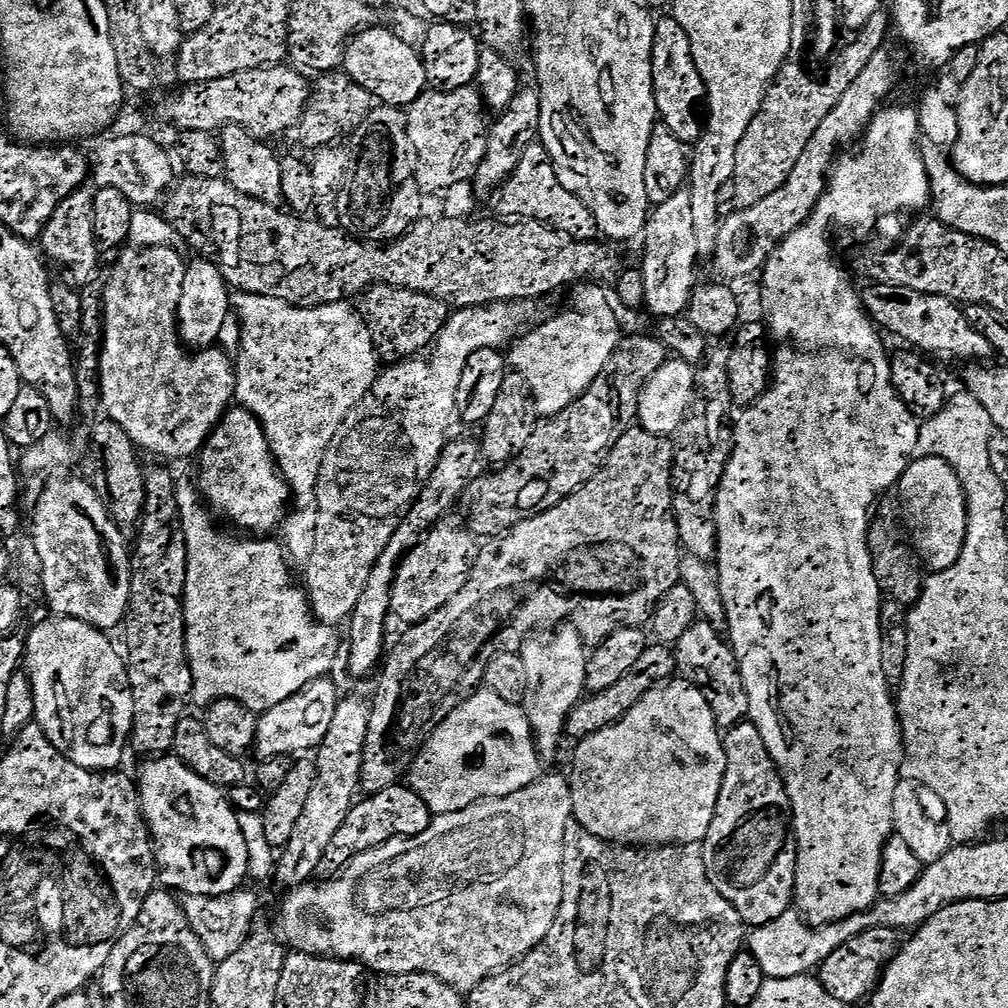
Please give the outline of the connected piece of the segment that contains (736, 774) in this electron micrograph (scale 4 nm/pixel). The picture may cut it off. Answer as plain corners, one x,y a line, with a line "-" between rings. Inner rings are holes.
741,722
723,733
724,745
724,777
720,783
718,802
714,806
714,814
710,826
702,841
702,855
706,878
714,886
722,899
727,900
740,915
739,923
748,924
749,929
761,928
764,924
774,922
783,912
790,908
790,888
776,881
772,871
784,852
784,839
789,839
790,824
786,819
786,797
784,785
772,759
768,757
766,746
762,742
760,732
751,722
-
748,900
768,900
765,904
748,904

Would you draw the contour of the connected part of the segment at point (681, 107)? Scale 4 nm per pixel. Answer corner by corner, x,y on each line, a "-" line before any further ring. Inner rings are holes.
657,19
656,40
652,43
652,99
656,101
659,123
664,123
680,140
697,139
696,104
692,101
696,84
698,88
698,65
694,59
694,49
688,42
688,35
676,20

